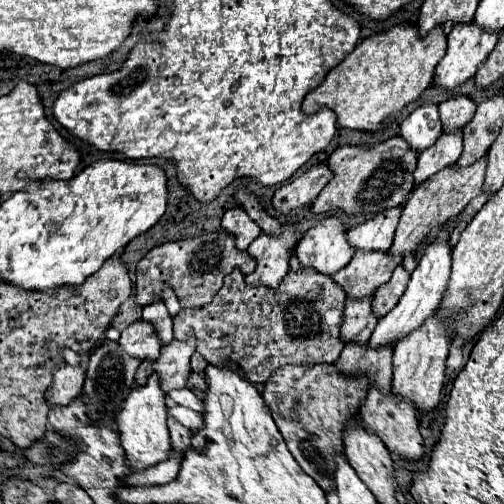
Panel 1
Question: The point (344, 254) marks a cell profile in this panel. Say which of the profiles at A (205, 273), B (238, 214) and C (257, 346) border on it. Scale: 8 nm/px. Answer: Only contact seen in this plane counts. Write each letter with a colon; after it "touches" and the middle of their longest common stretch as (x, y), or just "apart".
A: apart
B: apart
C: touches (317, 270)

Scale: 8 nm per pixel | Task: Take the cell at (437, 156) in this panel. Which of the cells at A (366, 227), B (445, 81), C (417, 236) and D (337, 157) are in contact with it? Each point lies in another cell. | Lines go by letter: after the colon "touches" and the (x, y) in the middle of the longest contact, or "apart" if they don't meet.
A: apart
B: apart
C: touches (435, 173)
D: touches (415, 169)

